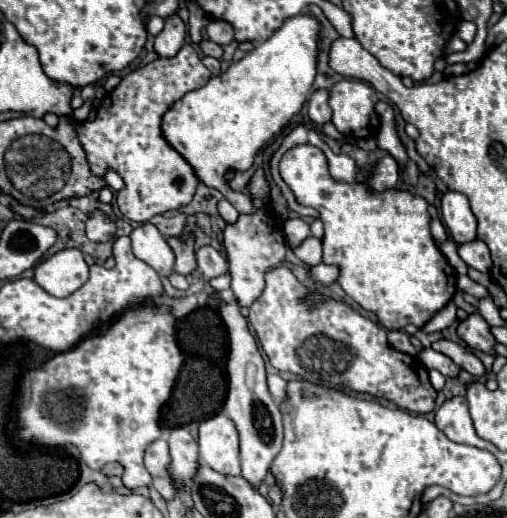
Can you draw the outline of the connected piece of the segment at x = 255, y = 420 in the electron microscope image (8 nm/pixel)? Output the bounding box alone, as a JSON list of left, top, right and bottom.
[221,301,283,489]

